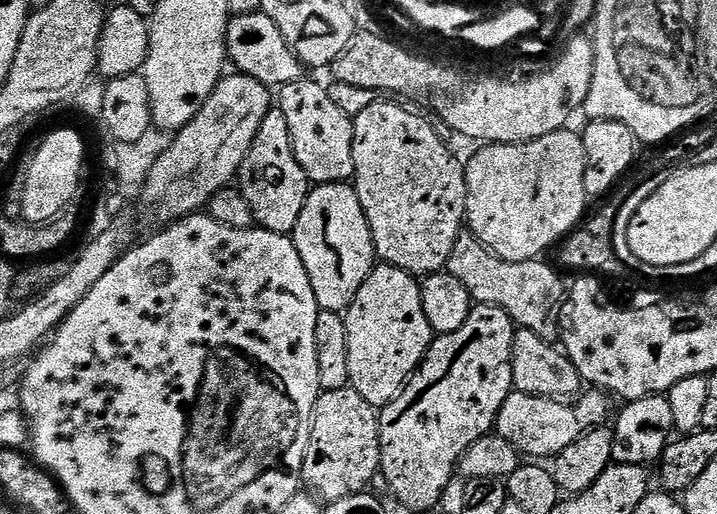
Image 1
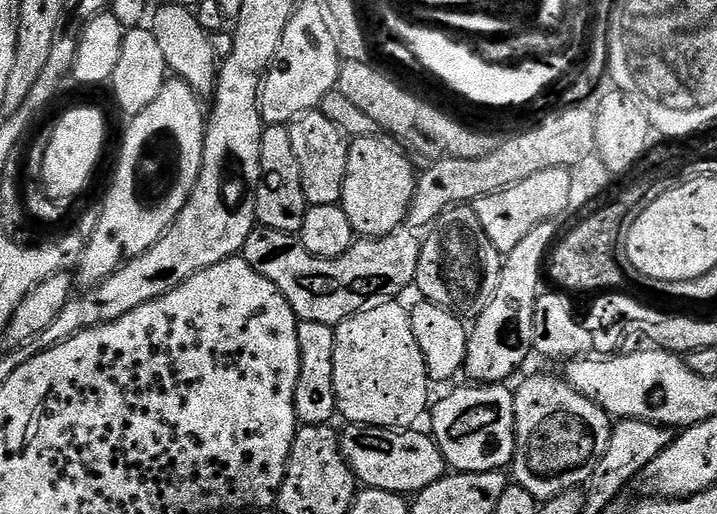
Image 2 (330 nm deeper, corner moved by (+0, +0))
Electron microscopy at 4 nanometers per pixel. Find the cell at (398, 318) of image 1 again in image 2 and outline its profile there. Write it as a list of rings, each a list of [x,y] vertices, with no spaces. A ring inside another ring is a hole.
[[[393,302],[390,304],[383,304],[382,306],[374,306],[370,310],[362,310],[358,314],[354,314],[350,318],[346,318],[342,323],[335,325],[336,329],[336,341],[334,342],[334,394],[336,395],[336,410],[337,413],[342,417],[345,416],[345,421],[348,424],[368,424],[371,428],[395,428],[397,430],[408,430],[413,426],[419,425],[416,424],[420,420],[420,415],[427,413],[430,408],[430,399],[428,400],[428,387],[430,387],[430,381],[428,378],[428,371],[426,370],[426,362],[422,358],[422,350],[418,350],[418,342],[414,339],[414,326],[410,326],[410,312],[407,307],[403,308],[400,305],[400,302]]]

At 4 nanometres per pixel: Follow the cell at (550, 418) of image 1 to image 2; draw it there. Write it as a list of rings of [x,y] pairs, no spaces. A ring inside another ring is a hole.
[[[465,383],[465,388],[456,388],[449,396],[433,403],[430,408],[432,428],[430,435],[442,450],[445,465],[457,472],[499,472],[507,469],[516,449],[516,398],[507,383]]]

